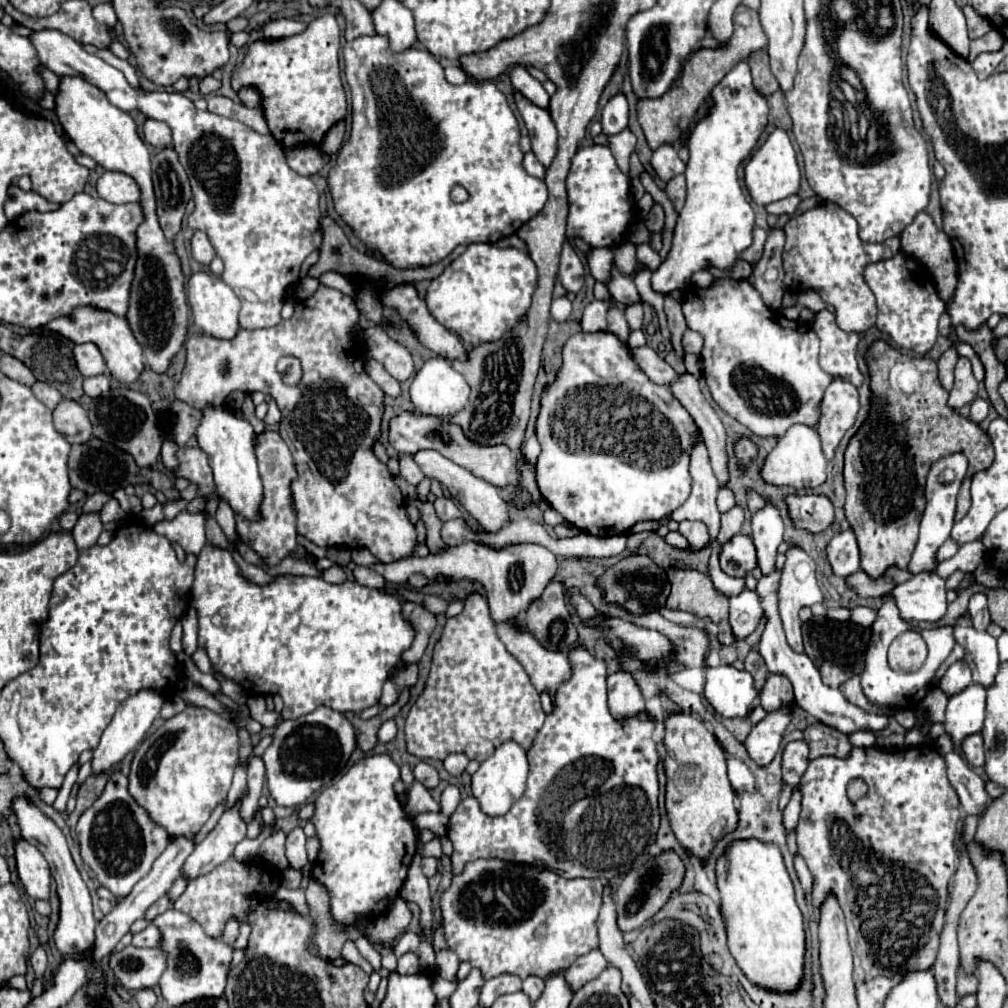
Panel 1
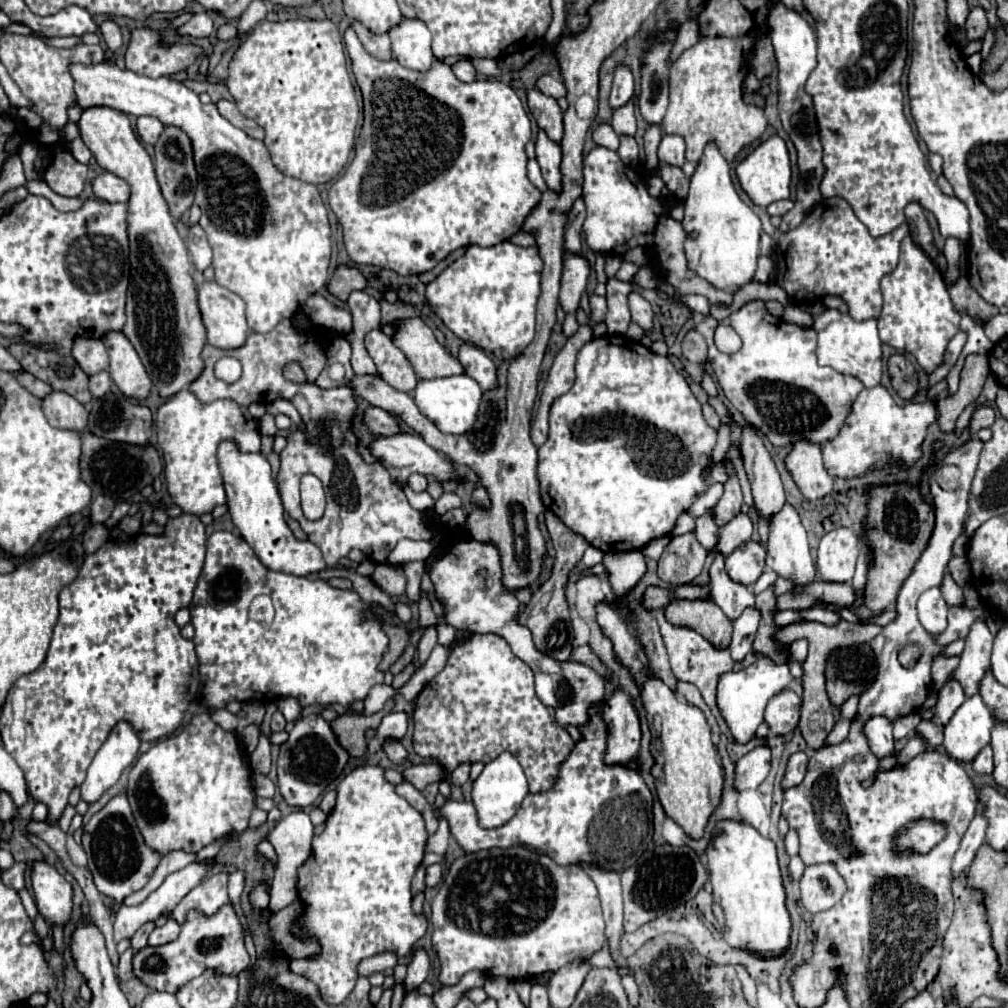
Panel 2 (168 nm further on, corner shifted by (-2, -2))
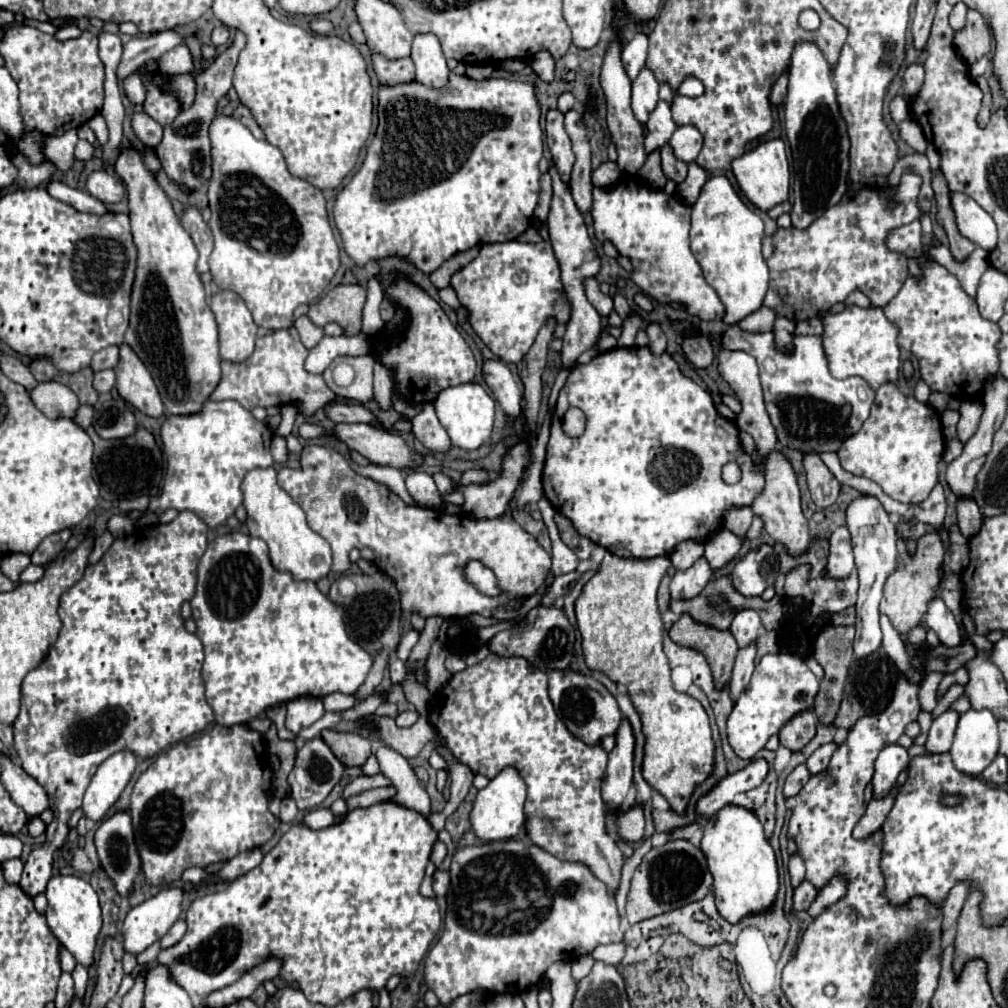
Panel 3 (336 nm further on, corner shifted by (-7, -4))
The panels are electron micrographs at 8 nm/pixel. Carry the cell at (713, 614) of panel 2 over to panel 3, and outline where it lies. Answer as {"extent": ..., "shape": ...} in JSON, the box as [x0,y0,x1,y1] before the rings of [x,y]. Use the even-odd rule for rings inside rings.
{"extent":[668,614,738,690],"shape":[[[684,614],[670,628],[668,636],[672,638],[672,642],[676,642],[680,646],[688,646],[688,648],[702,652],[710,664],[710,670],[714,676],[714,686],[718,690],[728,686],[732,666],[734,666],[734,660],[738,654],[736,640],[732,638],[732,634],[728,630],[720,632],[720,630],[712,630],[708,626],[700,626],[698,622],[692,622],[692,618],[688,618]]]}

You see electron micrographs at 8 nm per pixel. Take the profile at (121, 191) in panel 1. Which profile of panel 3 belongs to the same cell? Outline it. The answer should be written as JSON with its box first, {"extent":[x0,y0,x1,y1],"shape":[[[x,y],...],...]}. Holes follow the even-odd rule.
{"extent":[86,170,126,204],"shape":[[[106,170],[92,172],[86,180],[86,190],[88,190],[88,194],[92,194],[94,198],[98,198],[104,204],[120,202],[124,198],[124,192],[126,192],[122,180],[108,174]]]}

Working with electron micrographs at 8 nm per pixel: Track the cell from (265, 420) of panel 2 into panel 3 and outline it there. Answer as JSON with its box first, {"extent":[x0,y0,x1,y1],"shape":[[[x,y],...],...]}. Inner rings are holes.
{"extent":[272,438,288,464],"shape":[[[276,438],[272,440],[272,458],[276,464],[284,464],[288,460],[288,448],[286,448],[286,440],[284,438]]]}

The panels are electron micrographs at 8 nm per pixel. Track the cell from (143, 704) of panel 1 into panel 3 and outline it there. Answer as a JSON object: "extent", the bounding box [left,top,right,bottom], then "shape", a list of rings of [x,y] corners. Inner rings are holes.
{"extent":[82,750,136,822],"shape":[[[124,750],[124,752],[116,752],[114,756],[110,756],[96,770],[86,790],[84,804],[82,804],[84,816],[94,822],[102,820],[110,812],[110,808],[114,808],[114,804],[118,802],[134,770],[136,770],[136,756],[132,752]]]}

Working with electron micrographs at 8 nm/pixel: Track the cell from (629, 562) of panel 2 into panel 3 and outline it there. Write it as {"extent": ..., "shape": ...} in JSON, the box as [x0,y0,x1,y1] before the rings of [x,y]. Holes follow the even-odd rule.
{"extent":[574,552,714,812],"shape":[[[606,552],[600,570],[584,584],[582,594],[578,596],[574,608],[578,618],[578,628],[582,634],[582,650],[586,658],[586,666],[590,670],[598,670],[606,674],[616,684],[622,684],[628,690],[628,696],[642,720],[642,734],[646,738],[644,744],[644,762],[642,762],[642,776],[644,780],[656,788],[676,812],[684,812],[686,804],[692,796],[692,790],[698,782],[706,780],[714,766],[714,742],[708,724],[708,716],[702,704],[688,694],[680,694],[674,690],[670,680],[670,666],[668,658],[662,652],[662,636],[664,624],[658,612],[656,592],[658,586],[670,568],[670,556],[656,556],[656,558],[618,558]]]}

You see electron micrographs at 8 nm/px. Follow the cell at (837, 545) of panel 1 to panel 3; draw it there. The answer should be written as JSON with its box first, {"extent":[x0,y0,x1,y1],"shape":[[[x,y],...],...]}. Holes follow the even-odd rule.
{"extent":[828,526,854,578],"shape":[[[842,526],[836,528],[830,536],[830,556],[828,556],[828,576],[830,578],[846,578],[854,568],[854,554],[850,544],[850,532]]]}

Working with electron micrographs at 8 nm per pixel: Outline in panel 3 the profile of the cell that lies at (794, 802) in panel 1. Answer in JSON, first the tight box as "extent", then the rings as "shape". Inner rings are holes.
{"extent":[788,854,804,888],"shape":[[[794,854],[794,856],[790,858],[788,870],[790,870],[790,882],[792,882],[792,886],[796,888],[796,886],[804,880],[804,862],[802,862],[802,858],[800,858],[798,854]]]}

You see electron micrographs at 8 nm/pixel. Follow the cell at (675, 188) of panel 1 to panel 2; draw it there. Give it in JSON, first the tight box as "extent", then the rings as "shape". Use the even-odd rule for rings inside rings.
{"extent":[659,164,689,200],"shape":[[[659,164],[661,170],[661,178],[665,182],[665,186],[669,188],[669,192],[677,198],[677,200],[685,200],[687,196],[687,188],[689,188],[689,178],[683,174],[681,168],[675,166],[667,166],[667,164]]]}

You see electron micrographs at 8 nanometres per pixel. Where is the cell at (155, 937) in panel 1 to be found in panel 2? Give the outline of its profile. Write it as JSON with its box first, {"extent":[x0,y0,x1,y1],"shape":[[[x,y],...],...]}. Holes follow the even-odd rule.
{"extent":[149,918,179,946],"shape":[[[169,918],[165,926],[161,928],[155,928],[151,934],[149,934],[149,946],[161,946],[161,944],[167,944],[167,942],[173,942],[177,936],[179,936],[179,924]]]}

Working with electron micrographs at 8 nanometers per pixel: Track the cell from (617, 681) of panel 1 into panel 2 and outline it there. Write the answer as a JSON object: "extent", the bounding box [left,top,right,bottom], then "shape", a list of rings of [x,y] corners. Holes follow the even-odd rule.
{"extent":[603,690,641,764],"shape":[[[615,690],[603,706],[603,720],[609,732],[607,764],[631,764],[641,742],[641,724],[633,698],[623,690]]]}

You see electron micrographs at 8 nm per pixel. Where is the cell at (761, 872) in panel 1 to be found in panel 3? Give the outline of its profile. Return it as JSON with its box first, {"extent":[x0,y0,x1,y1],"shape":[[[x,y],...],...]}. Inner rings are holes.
{"extent":[700,804,778,922],"shape":[[[726,804],[708,818],[700,842],[700,850],[708,858],[708,870],[714,876],[716,908],[728,922],[740,922],[746,914],[768,910],[778,892],[778,866],[776,856],[754,812]]]}

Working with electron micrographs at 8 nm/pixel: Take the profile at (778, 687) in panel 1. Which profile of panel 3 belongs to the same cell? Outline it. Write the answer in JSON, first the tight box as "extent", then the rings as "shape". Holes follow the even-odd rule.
{"extent":[780,710,818,752],"shape":[[[806,710],[804,714],[798,714],[796,718],[792,718],[792,722],[788,722],[788,726],[784,726],[784,730],[780,730],[780,744],[792,752],[802,750],[816,734],[816,724],[818,718],[812,710]]]}

